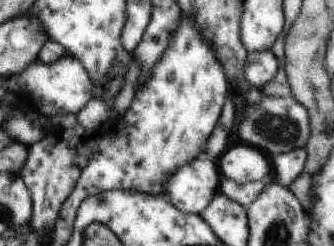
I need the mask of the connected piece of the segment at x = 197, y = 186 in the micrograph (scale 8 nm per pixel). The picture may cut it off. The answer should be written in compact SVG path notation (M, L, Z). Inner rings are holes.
M199 159L199 161L193 161L191 165L179 169L165 185L167 189L167 195L171 199L171 203L177 205L179 211L183 213L195 213L200 214L210 203L215 195L219 192L221 173L215 173L215 165L213 161L209 159Z

